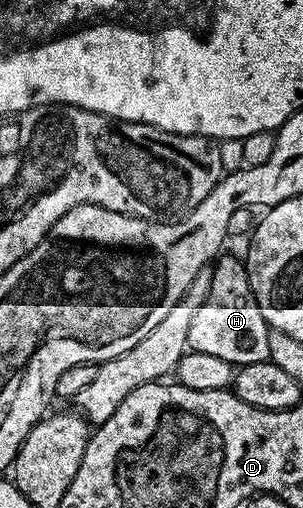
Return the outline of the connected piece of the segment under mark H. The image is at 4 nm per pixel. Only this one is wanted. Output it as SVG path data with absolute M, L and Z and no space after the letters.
M220 256L211 269L209 295L189 327L187 347L190 352L217 355L229 364L242 367L249 363L261 363L269 358L269 335L272 330L261 315L261 307L251 290L247 278L247 266L235 257Z

